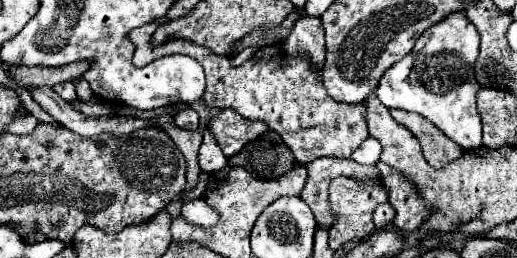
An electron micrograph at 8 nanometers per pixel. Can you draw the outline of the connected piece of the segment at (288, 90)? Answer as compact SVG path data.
M157 23L141 25L129 31L129 39L135 43L133 65L143 67L159 57L181 53L189 55L201 63L207 85L203 93L203 103L207 107L235 109L245 119L265 121L293 151L297 163L307 165L317 157L351 157L351 153L369 137L365 121L365 101L357 105L337 103L327 95L321 81L321 69L317 71L313 63L305 57L289 57L281 53L267 61L245 61L239 67L231 65L229 57L217 57L211 49L193 45L189 41L169 41L165 45L149 45L149 37L157 29Z

